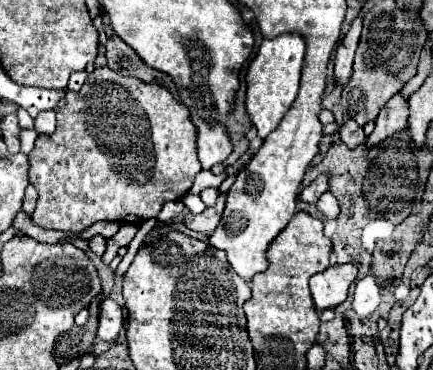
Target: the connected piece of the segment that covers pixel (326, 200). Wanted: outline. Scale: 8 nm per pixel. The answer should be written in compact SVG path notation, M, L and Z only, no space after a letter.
M326 192L324 196L320 196L320 198L318 198L316 208L318 208L318 212L320 212L324 218L336 218L336 216L338 216L338 212L340 212L338 200L336 200L330 192Z

